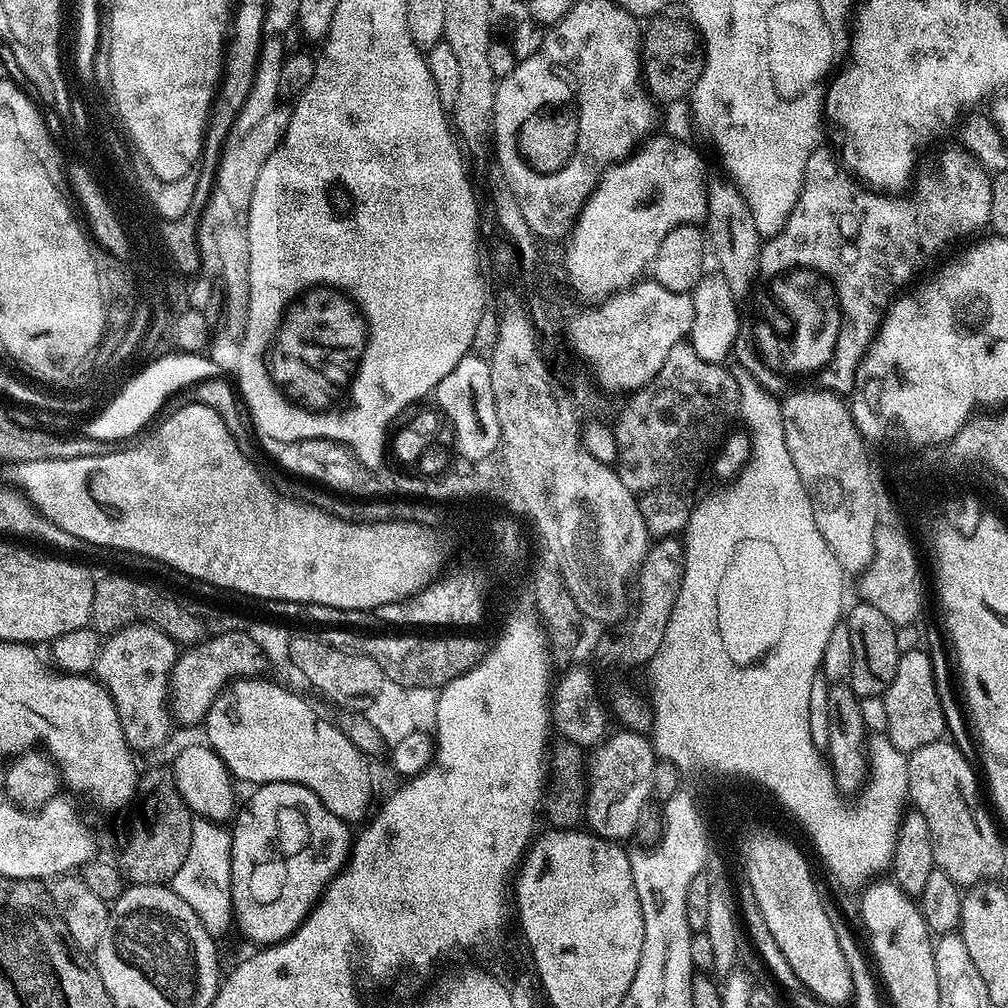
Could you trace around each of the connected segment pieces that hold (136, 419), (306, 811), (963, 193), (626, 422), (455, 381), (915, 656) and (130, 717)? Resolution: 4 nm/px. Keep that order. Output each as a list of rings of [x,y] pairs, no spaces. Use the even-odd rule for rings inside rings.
[[[179,350],[173,353],[173,356],[160,356],[153,364],[146,365],[144,369],[140,368],[136,372],[138,379],[135,383],[129,384],[128,389],[123,391],[123,395],[110,408],[101,410],[103,415],[96,424],[91,425],[101,441],[115,442],[114,440],[124,440],[127,436],[134,435],[167,402],[168,396],[174,395],[179,388],[188,390],[201,384],[203,380],[211,380],[221,375],[219,366],[208,354]]]
[[[278,782],[277,784],[262,784],[255,789],[256,792],[248,800],[248,805],[244,809],[239,809],[238,815],[235,817],[234,823],[231,825],[232,833],[232,915],[234,917],[235,927],[240,928],[240,932],[248,940],[253,940],[256,946],[267,946],[270,944],[278,944],[285,940],[287,936],[291,936],[307,918],[312,907],[316,905],[329,882],[340,873],[341,868],[348,863],[350,859],[350,849],[354,843],[353,833],[348,833],[349,825],[343,820],[339,820],[330,810],[326,810],[326,806],[314,795],[309,788],[304,788],[300,784],[287,784],[286,782]]]
[[[827,146],[815,148],[810,154],[810,162],[806,162],[804,185],[786,226],[760,249],[759,279],[769,293],[780,288],[780,280],[796,276],[799,268],[821,281],[828,280],[832,287],[829,288],[832,304],[836,304],[836,320],[839,324],[836,347],[839,359],[844,359],[844,369],[840,372],[844,380],[857,375],[864,353],[880,330],[882,313],[897,295],[896,288],[907,289],[907,284],[927,264],[934,263],[955,240],[964,240],[972,235],[975,237],[980,234],[975,232],[982,231],[984,227],[987,229],[992,219],[992,176],[984,165],[965,150],[942,153],[936,180],[930,181],[928,188],[918,189],[913,196],[881,194],[853,180],[836,173],[836,160]]]
[[[681,342],[670,349],[666,362],[662,362],[662,370],[658,370],[658,374],[654,374],[654,378],[650,378],[646,386],[637,388],[625,400],[628,401],[625,402],[624,409],[614,421],[617,440],[614,470],[622,478],[622,486],[626,486],[626,490],[630,490],[630,494],[636,499],[638,510],[642,512],[642,518],[648,527],[649,537],[675,537],[683,533],[692,509],[696,506],[696,487],[700,484],[704,467],[707,464],[709,467],[718,445],[733,427],[732,419],[735,421],[739,417],[738,382],[724,364],[698,358],[698,350],[694,350],[691,342]]]
[[[464,356],[462,362],[458,362],[458,366],[438,382],[434,399],[443,419],[452,423],[452,436],[462,459],[475,462],[499,449],[498,410],[494,410],[494,389],[490,386],[490,366],[485,357]]]
[[[923,647],[900,653],[894,682],[884,692],[887,738],[899,752],[918,750],[918,746],[941,739],[944,732],[944,704],[940,701],[940,688],[936,685],[936,668]]]
[[[137,622],[111,633],[101,643],[94,667],[95,679],[103,684],[118,710],[122,734],[137,753],[160,748],[168,740],[170,712],[167,707],[168,677],[176,665],[178,645],[155,624]]]

